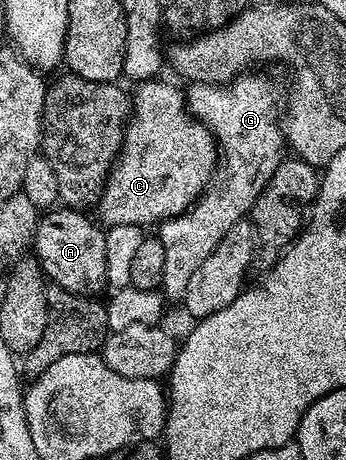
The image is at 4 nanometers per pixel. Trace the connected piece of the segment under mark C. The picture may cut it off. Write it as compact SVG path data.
M161 80L142 82L136 88L139 90L133 93L133 116L128 120L127 129L123 132L123 148L115 158L115 163L111 166L111 176L107 178L107 186L99 196L98 220L104 226L148 227L147 225L154 226L169 217L181 215L203 196L215 176L219 159L215 137L206 125L192 118L184 94L178 93L173 86L166 85Z

